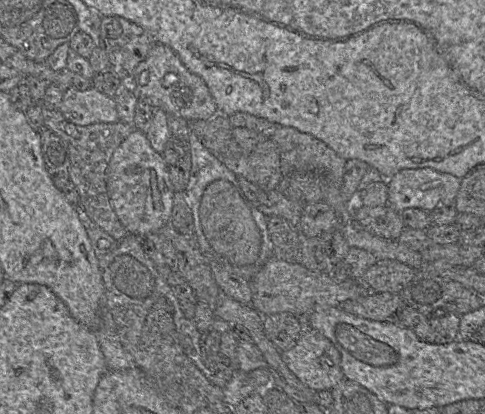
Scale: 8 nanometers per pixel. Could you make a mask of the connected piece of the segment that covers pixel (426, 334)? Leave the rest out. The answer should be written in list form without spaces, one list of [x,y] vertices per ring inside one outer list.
[[[452,312],[427,316],[413,329],[418,338],[431,344],[448,344],[459,338],[460,318]]]

